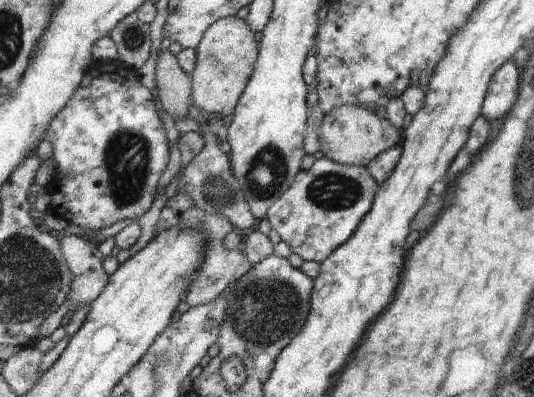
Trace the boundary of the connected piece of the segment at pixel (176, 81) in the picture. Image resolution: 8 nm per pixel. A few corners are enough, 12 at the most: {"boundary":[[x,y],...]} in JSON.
{"boundary":[[161,50],[155,84],[172,119],[194,106],[191,75],[178,57]]}

